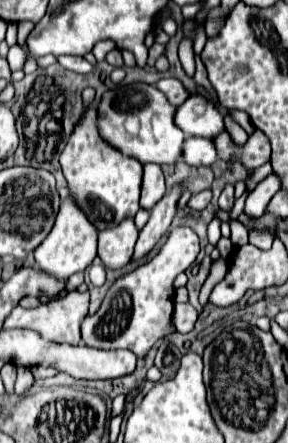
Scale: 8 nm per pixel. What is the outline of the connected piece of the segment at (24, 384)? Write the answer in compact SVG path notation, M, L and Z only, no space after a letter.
M26 371L18 373L18 381L16 381L16 391L18 391L18 395L24 395L24 393L32 387L32 383L34 383L32 373L26 373Z

